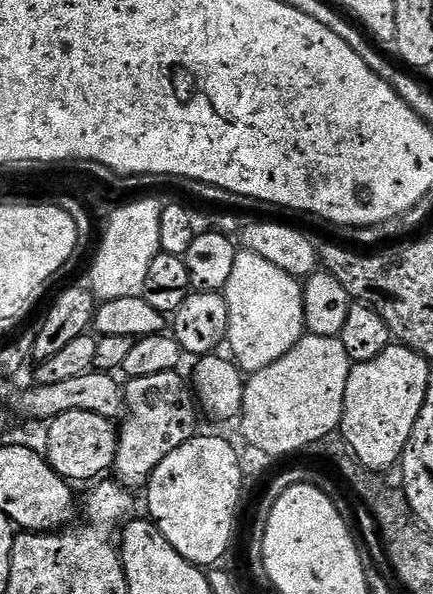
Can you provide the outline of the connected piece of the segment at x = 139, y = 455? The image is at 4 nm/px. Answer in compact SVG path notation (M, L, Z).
M169 371L156 377L131 379L125 384L128 414L118 427L118 452L112 468L113 478L122 486L145 488L156 465L160 465L168 453L193 439L199 430L200 408L191 384L187 380L185 383L180 376L178 371Z

